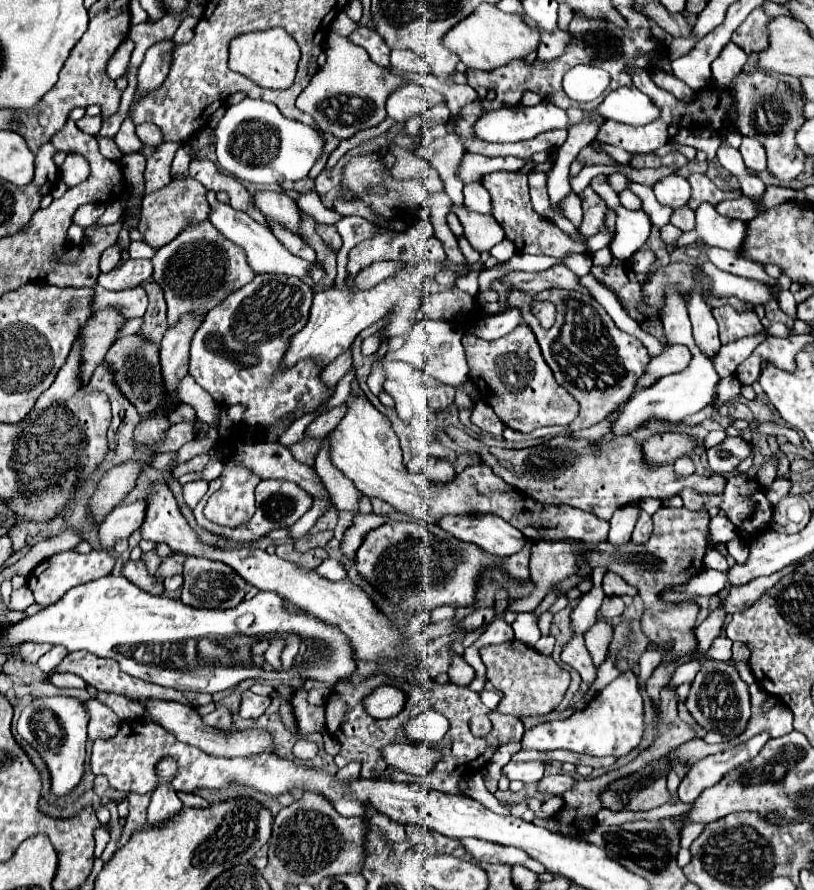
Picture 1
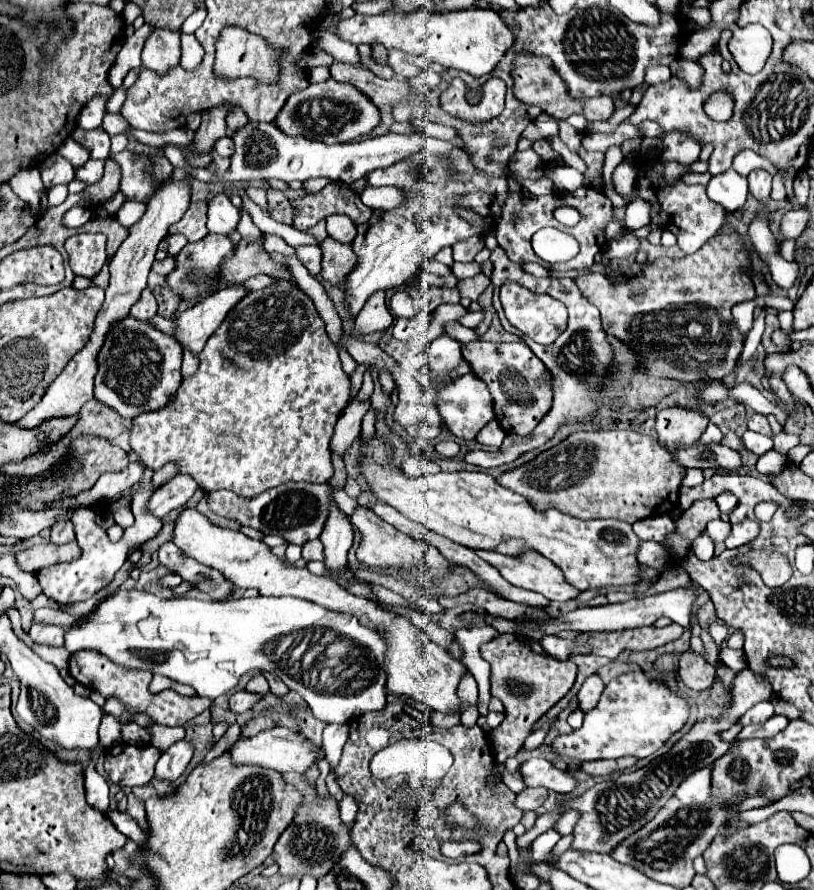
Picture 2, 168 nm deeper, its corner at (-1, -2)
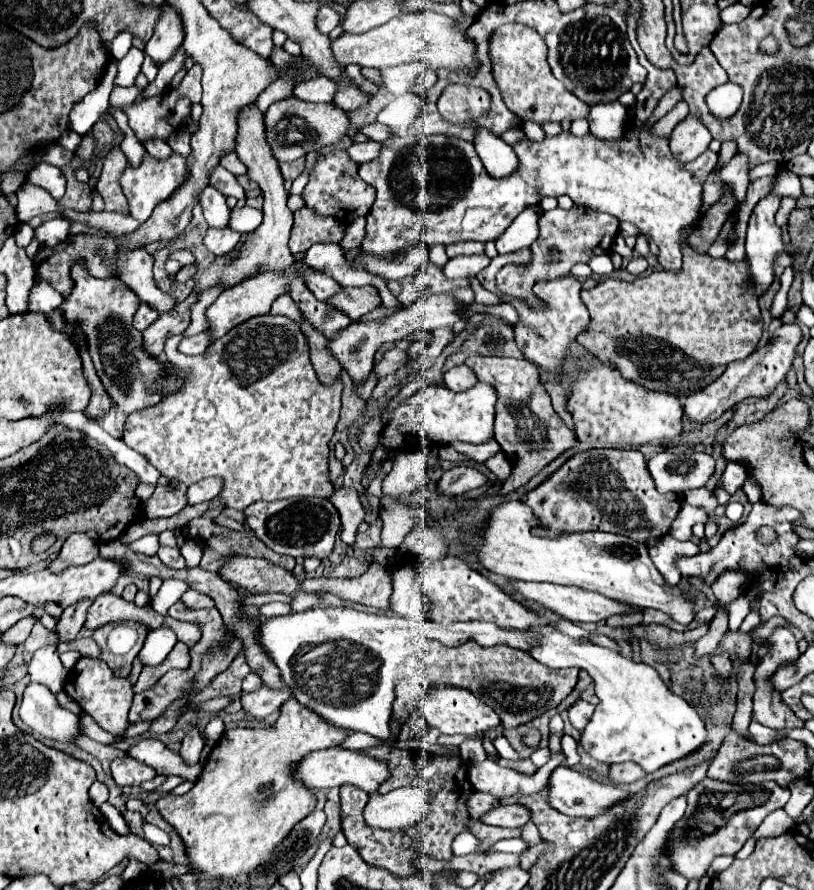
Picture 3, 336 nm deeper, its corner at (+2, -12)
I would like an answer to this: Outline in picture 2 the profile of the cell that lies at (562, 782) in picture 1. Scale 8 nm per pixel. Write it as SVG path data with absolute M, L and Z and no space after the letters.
M523 789L521 793L517 793L515 805L523 811L535 811L537 807L541 807L545 803L545 799L549 797L547 789Z

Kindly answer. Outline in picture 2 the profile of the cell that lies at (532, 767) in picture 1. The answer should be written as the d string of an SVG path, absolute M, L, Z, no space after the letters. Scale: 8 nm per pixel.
M529 759L521 765L521 775L527 787L545 787L557 793L569 793L575 787L573 773L557 769L547 759Z

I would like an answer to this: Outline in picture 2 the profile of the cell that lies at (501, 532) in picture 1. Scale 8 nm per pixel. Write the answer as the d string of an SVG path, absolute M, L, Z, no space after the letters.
M485 549L473 551L481 559L491 563L509 583L529 591L537 591L551 601L567 601L579 593L565 581L563 573L555 567L555 563L547 561L541 553L535 553L531 549L527 549L523 557L503 557L501 553Z

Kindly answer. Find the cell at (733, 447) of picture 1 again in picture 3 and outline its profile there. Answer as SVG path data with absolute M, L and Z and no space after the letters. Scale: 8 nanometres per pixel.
M662 451L648 459L648 473L660 493L682 493L704 487L714 473L714 459L708 453Z

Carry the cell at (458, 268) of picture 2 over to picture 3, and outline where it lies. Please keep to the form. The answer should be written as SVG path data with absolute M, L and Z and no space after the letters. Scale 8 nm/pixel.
M476 277L472 279L472 289L474 289L474 293L476 293L476 303L480 303L480 305L500 305L500 303L502 303L500 295L486 291Z

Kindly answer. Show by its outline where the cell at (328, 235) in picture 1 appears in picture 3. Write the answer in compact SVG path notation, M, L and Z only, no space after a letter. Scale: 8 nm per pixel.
M344 287L338 295L328 299L326 303L330 303L332 307L344 311L350 319L358 321L362 315L366 315L366 313L374 311L376 307L380 307L382 299L378 295L378 289L374 289L374 287L360 287L360 289Z

